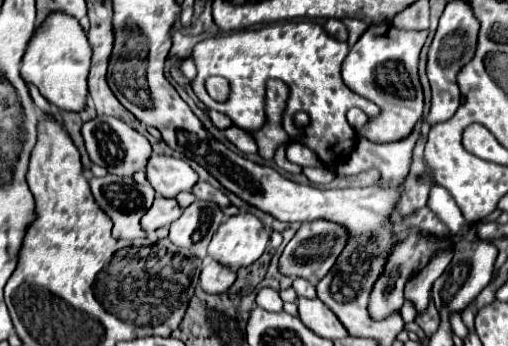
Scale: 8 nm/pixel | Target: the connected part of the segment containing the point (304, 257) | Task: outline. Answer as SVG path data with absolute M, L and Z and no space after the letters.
M316 219L310 223L304 223L292 241L286 245L282 257L280 257L280 271L290 277L304 277L312 285L316 285L336 263L338 255L342 253L344 245L348 241L348 231L344 227L338 227L336 223L330 223L326 219Z

